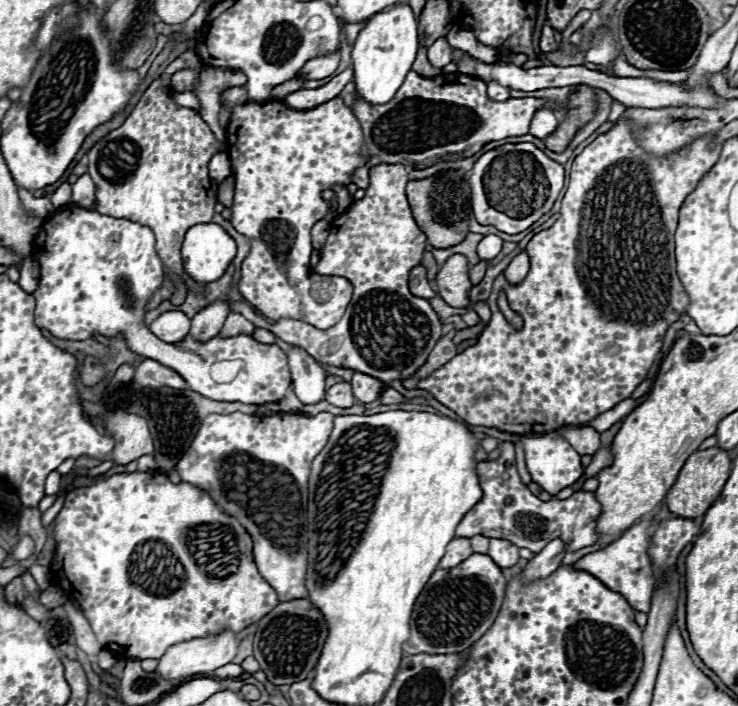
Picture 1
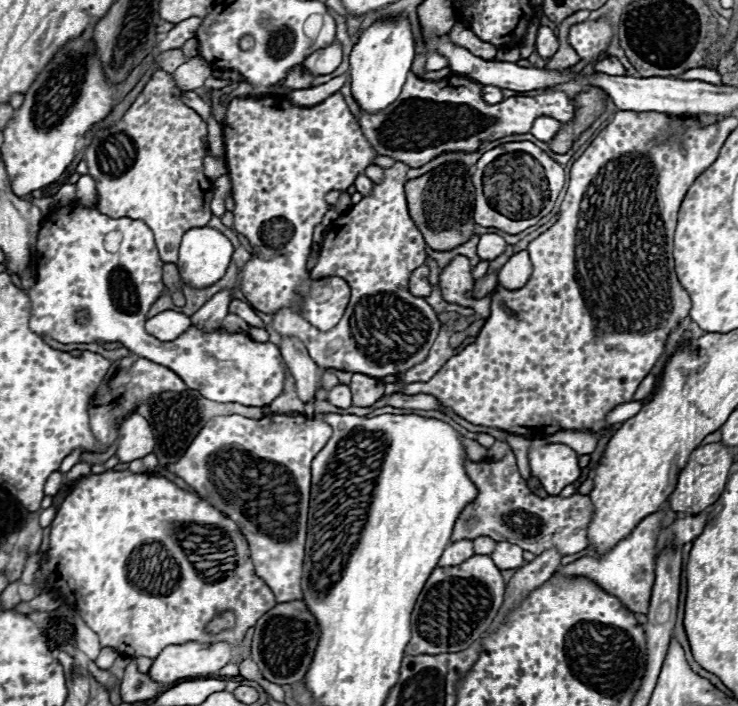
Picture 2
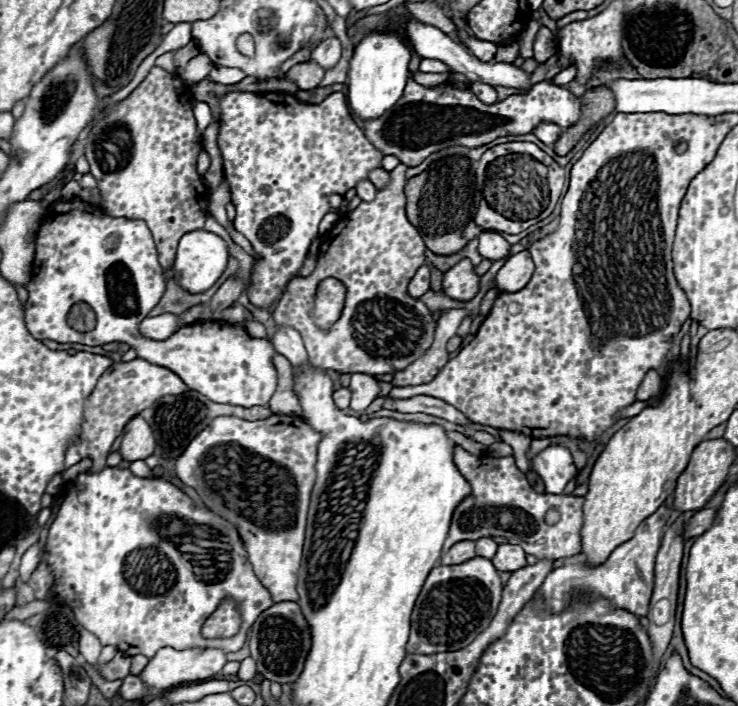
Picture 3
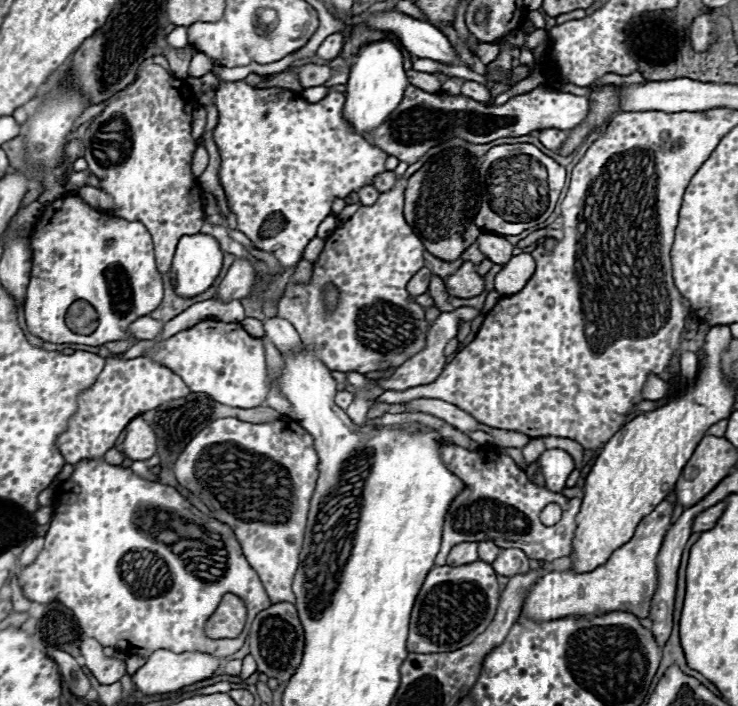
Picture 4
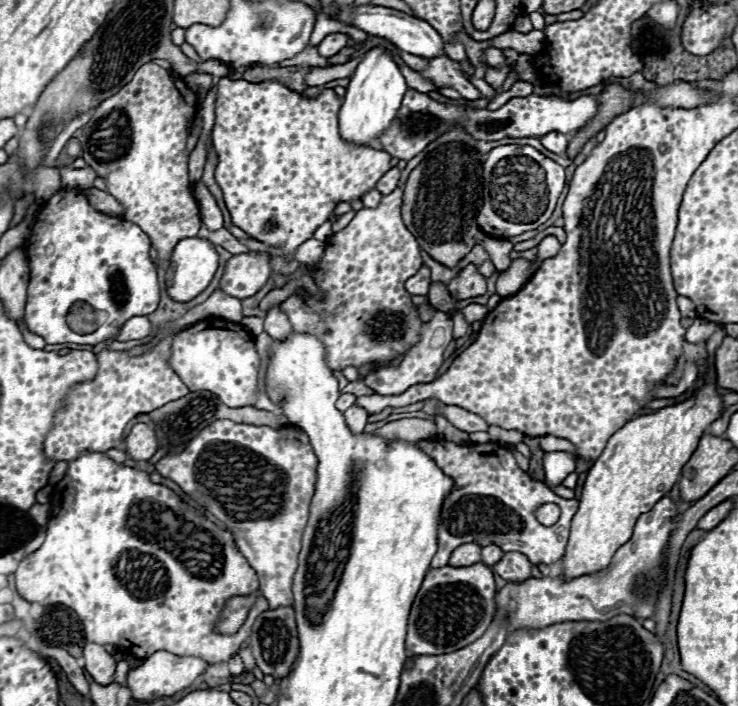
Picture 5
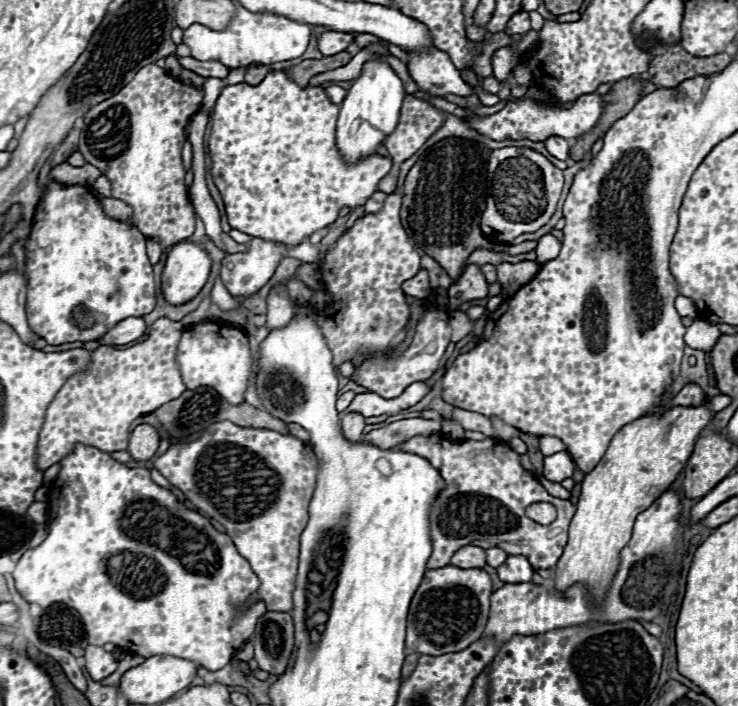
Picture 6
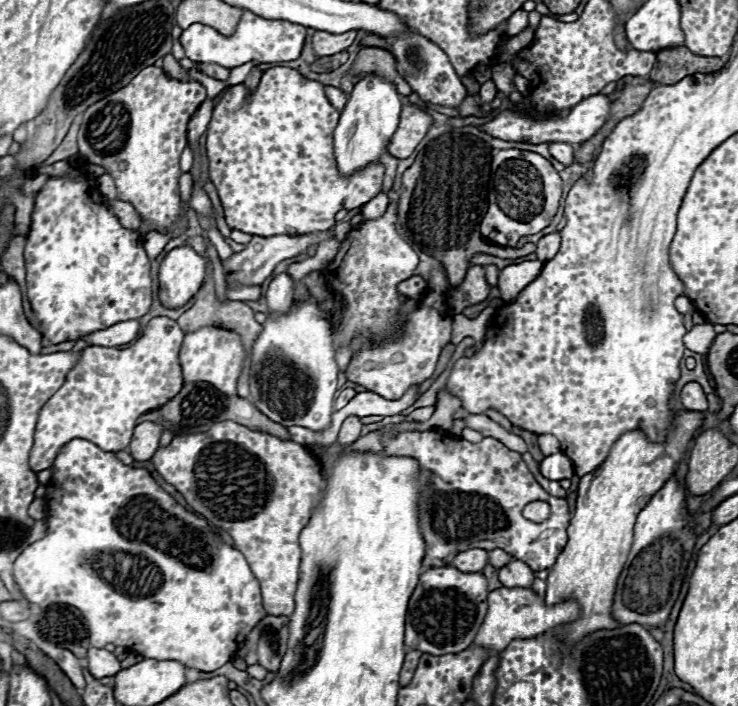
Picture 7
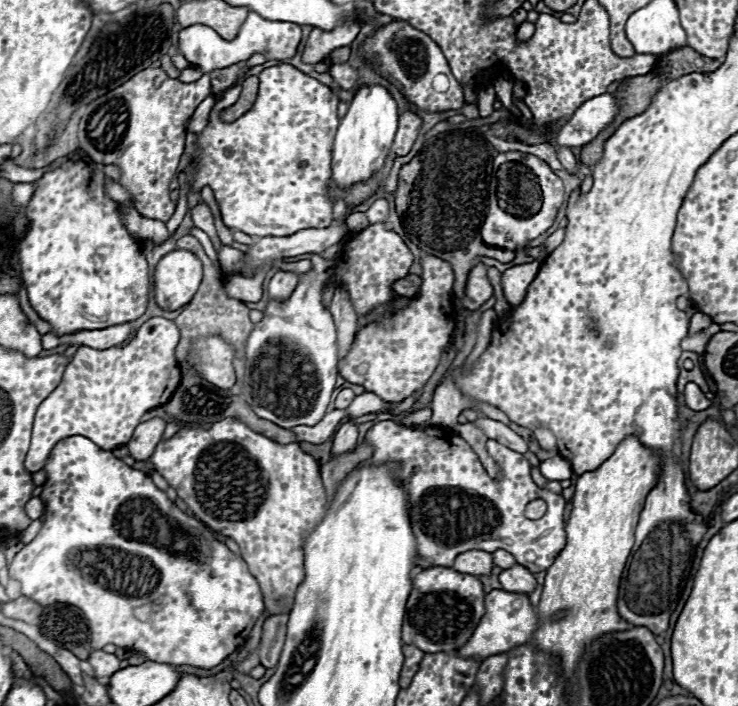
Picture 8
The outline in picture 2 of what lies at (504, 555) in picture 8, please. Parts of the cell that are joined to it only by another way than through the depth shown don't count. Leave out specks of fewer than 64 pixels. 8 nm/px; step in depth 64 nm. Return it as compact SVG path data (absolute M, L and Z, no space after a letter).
M480 536L480 538L474 538L474 552L476 554L492 554L494 550L494 540L488 538L488 536Z

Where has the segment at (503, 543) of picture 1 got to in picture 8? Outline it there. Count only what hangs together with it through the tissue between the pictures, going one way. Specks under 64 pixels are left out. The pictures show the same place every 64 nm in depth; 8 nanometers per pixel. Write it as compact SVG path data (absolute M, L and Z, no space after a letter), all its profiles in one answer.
M514 564L512 568L506 568L500 572L500 584L508 592L526 592L530 594L536 588L536 580L530 570L526 570L522 564Z

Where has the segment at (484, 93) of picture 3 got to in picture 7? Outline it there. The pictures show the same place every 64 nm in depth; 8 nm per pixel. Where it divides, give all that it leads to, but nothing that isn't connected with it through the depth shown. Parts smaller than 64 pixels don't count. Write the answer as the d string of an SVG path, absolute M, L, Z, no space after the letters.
M410 34L402 40L396 40L396 60L398 60L398 72L408 80L412 90L424 102L458 106L466 98L466 88L460 82L460 76L452 70L446 52L440 50L436 44L432 44L428 38L420 34Z

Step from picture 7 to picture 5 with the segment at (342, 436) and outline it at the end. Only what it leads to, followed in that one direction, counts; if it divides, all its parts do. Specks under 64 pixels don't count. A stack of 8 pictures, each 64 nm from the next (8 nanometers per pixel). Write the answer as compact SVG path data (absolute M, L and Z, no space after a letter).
M350 406L346 412L344 412L344 416L346 416L346 424L348 424L348 428L354 432L354 434L362 434L364 432L364 426L366 426L366 418L368 418L368 414L366 414L366 410L362 410L362 406Z

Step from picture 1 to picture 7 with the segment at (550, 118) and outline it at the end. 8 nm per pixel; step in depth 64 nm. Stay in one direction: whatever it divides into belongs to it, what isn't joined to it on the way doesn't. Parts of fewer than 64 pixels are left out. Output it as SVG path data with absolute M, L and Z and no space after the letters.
M548 142L548 148L550 148L550 154L552 154L558 162L562 162L562 164L566 164L566 166L570 166L570 164L574 162L572 146L570 146L570 144L566 144L566 142Z

